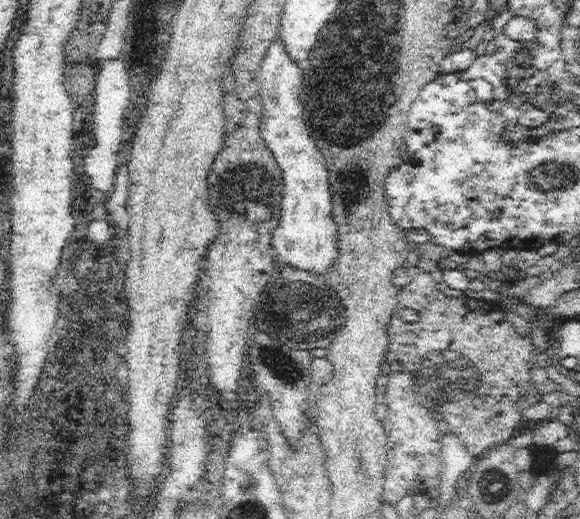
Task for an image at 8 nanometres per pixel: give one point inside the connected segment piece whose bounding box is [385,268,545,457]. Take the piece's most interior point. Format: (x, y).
(475, 369)

